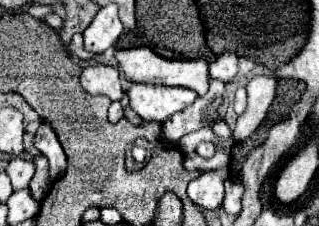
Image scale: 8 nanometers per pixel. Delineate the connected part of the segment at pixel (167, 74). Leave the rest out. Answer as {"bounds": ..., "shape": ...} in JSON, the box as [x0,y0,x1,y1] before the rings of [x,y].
{"bounds":[117,46,211,96],"shape":[[[141,46],[141,48],[129,48],[129,50],[119,50],[117,52],[119,66],[123,68],[125,76],[129,82],[149,82],[149,84],[165,84],[165,86],[183,86],[189,90],[195,90],[199,96],[207,94],[211,76],[209,76],[209,62],[205,58],[195,58],[195,60],[167,60],[157,56],[151,48]]]}

